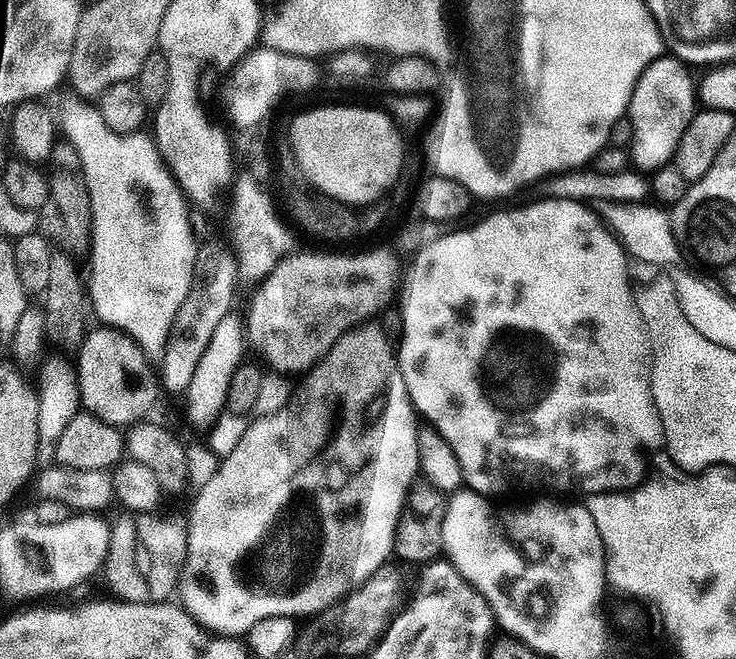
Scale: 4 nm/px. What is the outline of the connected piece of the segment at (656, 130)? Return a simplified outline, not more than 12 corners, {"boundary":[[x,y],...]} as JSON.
{"boundary":[[661,54],[634,86],[630,160],[651,174],[671,161],[698,88]]}

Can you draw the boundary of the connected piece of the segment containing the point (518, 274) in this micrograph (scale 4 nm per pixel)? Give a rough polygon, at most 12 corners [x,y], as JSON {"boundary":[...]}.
{"boundary":[[536,198],[415,253],[398,359],[464,484],[636,476],[623,256]]}

